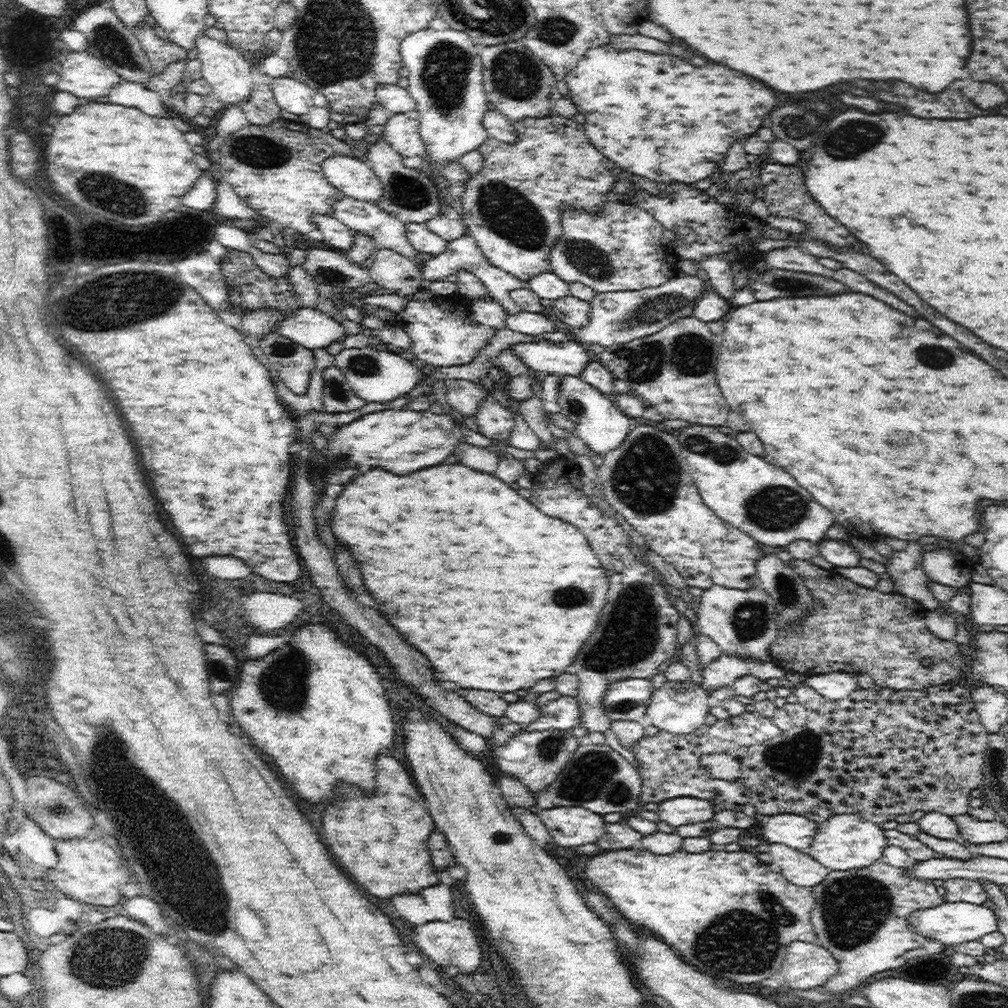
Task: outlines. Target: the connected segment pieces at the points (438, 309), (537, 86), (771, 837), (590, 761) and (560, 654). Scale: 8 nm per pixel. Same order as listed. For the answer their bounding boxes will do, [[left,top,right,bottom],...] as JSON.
[[391,294,497,370],[479,42,563,123],[763,814,818,851],[535,742,642,816],[332,464,609,692]]

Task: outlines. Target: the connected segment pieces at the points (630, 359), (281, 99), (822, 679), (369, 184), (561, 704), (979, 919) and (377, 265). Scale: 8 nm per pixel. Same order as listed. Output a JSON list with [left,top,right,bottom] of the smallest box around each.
[[596,316,730,429],[269,77,315,116],[803,672,858,700],[322,156,384,203],[523,696,582,731],[907,901,998,945],[370,249,423,296]]

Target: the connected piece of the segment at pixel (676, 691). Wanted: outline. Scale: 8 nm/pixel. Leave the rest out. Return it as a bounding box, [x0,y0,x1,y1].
[646,679,710,734]

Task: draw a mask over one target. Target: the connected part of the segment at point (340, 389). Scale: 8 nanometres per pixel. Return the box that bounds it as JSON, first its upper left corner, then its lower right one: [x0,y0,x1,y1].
[322,366,367,412]

